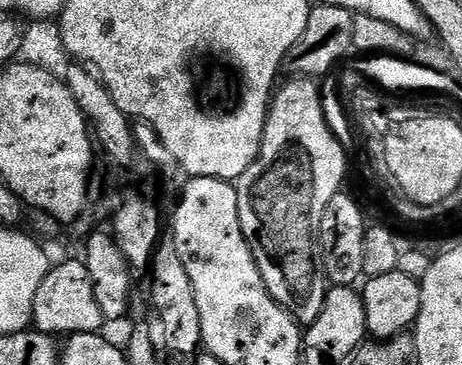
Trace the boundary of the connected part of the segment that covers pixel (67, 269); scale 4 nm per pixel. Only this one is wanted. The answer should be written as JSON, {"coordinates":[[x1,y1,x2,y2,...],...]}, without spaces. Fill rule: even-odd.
{"coordinates":[[83,260,64,261,49,268,46,279,42,279,42,287,38,287,38,295,34,295,32,325,36,331,47,335,99,334,103,330,100,328,106,325,106,319,102,307,98,307,98,299,94,299,94,283]]}

